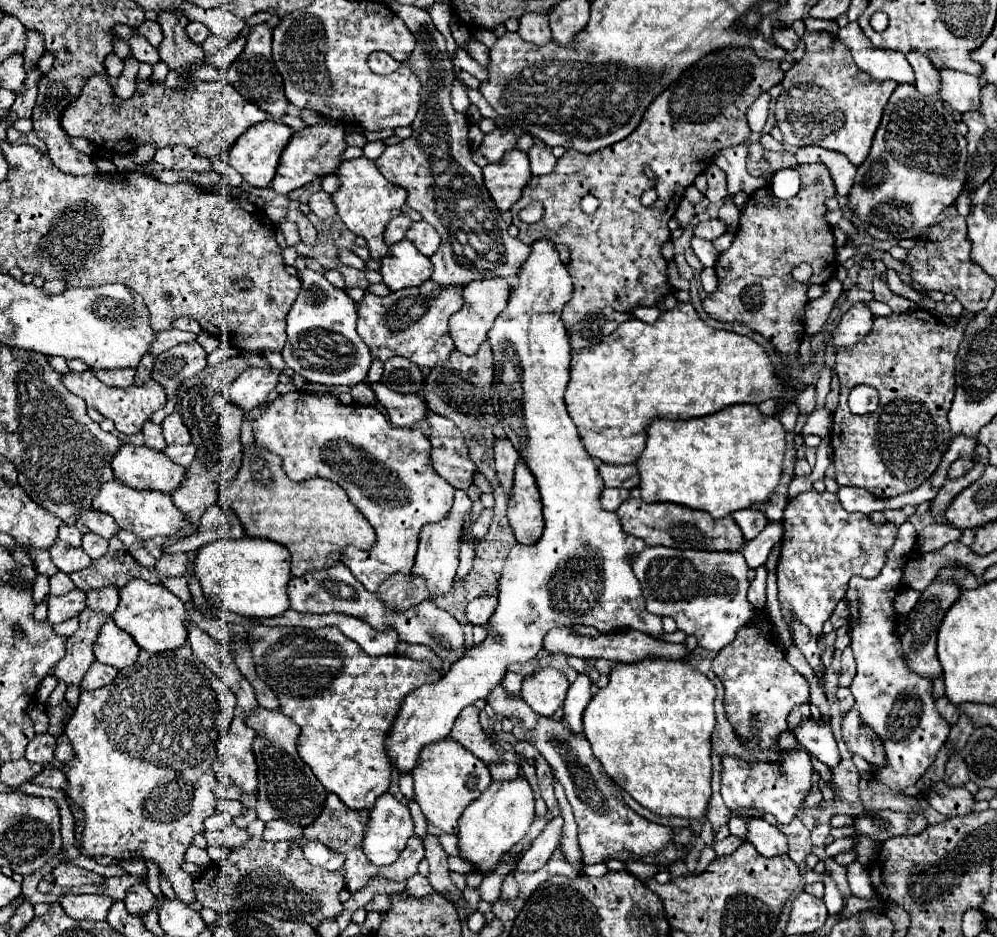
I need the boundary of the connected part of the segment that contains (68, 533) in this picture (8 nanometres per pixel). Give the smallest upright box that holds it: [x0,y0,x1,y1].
[59,525,83,547]

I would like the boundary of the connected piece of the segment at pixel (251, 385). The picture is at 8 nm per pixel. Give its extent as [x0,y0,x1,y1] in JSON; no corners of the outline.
[229,367,277,411]

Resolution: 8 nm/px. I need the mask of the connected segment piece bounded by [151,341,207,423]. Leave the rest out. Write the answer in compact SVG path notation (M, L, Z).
M197 341L181 343L155 357L155 369L153 369L151 377L159 385L163 385L163 389L167 393L167 403L163 409L159 409L157 413L151 415L153 423L161 423L169 413L175 411L177 387L181 385L181 381L195 377L197 373L201 373L207 367L205 357L207 357L207 353L203 351L203 347Z

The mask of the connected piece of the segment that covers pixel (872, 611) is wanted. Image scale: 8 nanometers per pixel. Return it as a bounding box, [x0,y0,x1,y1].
[847,523,949,793]

